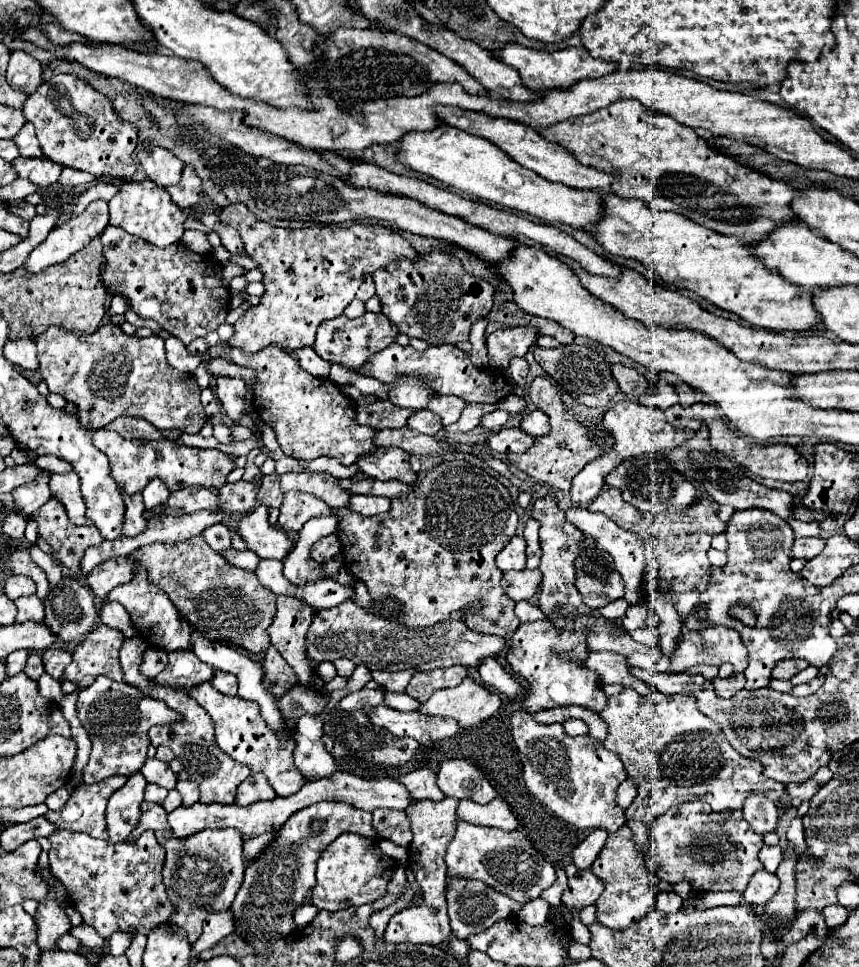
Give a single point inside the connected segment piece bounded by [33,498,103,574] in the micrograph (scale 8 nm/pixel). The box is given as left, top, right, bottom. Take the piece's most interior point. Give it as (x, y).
(69, 542)

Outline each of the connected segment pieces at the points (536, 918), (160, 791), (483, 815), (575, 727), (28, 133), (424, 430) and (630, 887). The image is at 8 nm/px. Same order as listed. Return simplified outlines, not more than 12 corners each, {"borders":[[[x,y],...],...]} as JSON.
{"borders":[[[541,898],[529,900],[519,920],[533,926],[547,922],[549,904]],[[147,784],[145,800],[161,804],[167,796],[167,788]],[[501,798],[481,806],[459,800],[457,816],[471,824],[517,830]],[[565,720],[569,736],[581,736],[589,732],[583,720]],[[33,124],[13,138],[23,158],[41,158]],[[429,410],[409,418],[409,428],[421,434],[443,430],[441,418]],[[623,826],[589,868],[605,890],[597,922],[627,928],[653,910],[659,880]]]}

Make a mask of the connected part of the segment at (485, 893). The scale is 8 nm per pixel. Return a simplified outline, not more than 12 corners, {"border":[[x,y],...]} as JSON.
{"border":[[455,878],[447,904],[461,940],[515,916],[521,904]]}

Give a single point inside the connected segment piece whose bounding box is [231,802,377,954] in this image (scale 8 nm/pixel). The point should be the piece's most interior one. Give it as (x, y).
(277, 882)

